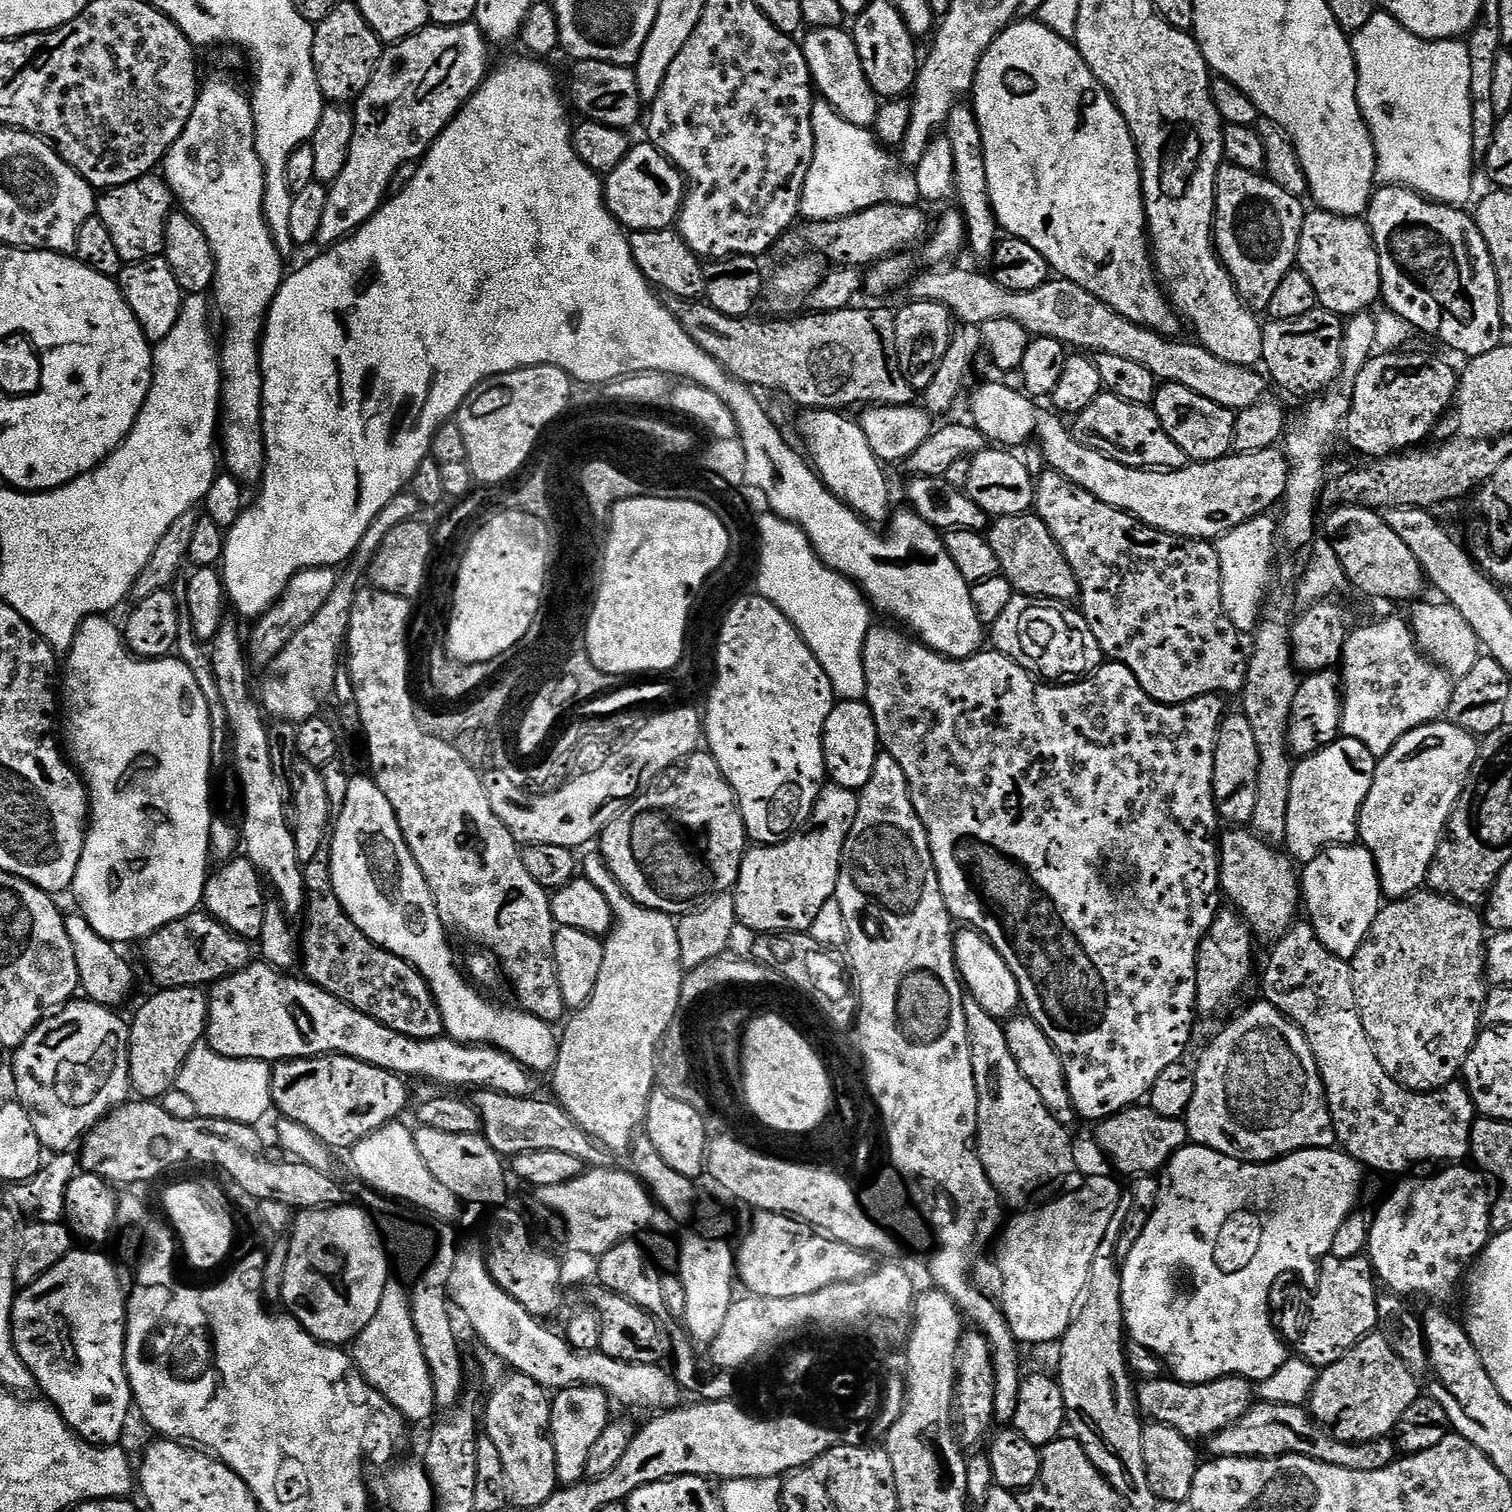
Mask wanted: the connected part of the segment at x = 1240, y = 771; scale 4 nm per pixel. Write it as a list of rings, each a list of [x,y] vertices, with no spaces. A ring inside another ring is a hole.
[[[1243,711],[1225,715],[1220,721],[1214,746],[1212,793],[1216,814],[1221,821],[1229,820],[1232,826],[1248,826],[1254,814],[1254,798],[1258,790],[1258,746],[1254,743],[1254,730],[1246,722]]]

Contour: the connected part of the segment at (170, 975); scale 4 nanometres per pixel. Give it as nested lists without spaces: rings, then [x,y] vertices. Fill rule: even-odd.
[[[204,910],[191,912],[162,926],[145,938],[142,948],[148,976],[160,990],[211,986],[216,981],[242,970],[254,956],[249,941],[222,926]],[[248,948],[251,948],[252,952]]]

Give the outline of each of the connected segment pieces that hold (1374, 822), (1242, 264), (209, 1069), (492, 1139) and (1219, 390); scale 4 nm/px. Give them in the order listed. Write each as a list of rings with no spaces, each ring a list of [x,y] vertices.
[[[1447,722],[1423,724],[1410,730],[1410,734],[1403,736],[1385,756],[1379,757],[1370,794],[1366,794],[1366,802],[1360,807],[1358,840],[1372,855],[1380,891],[1389,901],[1401,900],[1425,887],[1432,859],[1448,827],[1448,817],[1466,790],[1464,783],[1477,764],[1477,737]]]
[[[1227,162],[1216,175],[1214,247],[1228,271],[1240,301],[1253,312],[1263,313],[1278,282],[1293,271],[1296,247],[1306,211],[1301,197],[1286,194],[1267,175],[1247,172]]]
[[[198,1046],[194,1050],[190,1050],[190,1054],[186,1058],[186,1062],[182,1066],[182,1070],[176,1079],[175,1091],[181,1092],[189,1096],[194,1102],[197,1113],[206,1120],[229,1120],[230,1122],[238,1122],[239,1124],[259,1125],[259,1120],[263,1118],[272,1108],[272,1070],[273,1065],[267,1060],[235,1060],[234,1058],[226,1058],[222,1054],[218,1054],[213,1048],[207,1046]]]
[[[483,1090],[477,1091],[475,1096],[474,1103],[477,1112],[480,1113],[482,1135],[501,1158],[521,1156],[538,1150],[554,1150],[578,1158],[585,1166],[609,1167],[608,1149],[601,1148],[594,1140],[589,1140],[579,1126],[565,1114],[559,1103],[551,1099],[536,1100],[535,1095],[511,1096]]]
[[[944,268],[928,270],[915,276],[909,283],[911,299],[913,301],[934,301],[936,304],[947,306],[953,317],[966,324],[979,326],[982,322],[1011,319],[1033,337],[1052,337],[1067,347],[1074,346],[1076,350],[1083,350],[1094,354],[1110,354],[1112,357],[1126,358],[1127,361],[1134,362],[1135,365],[1145,366],[1157,378],[1157,381],[1163,383],[1178,384],[1186,386],[1187,389],[1194,390],[1204,398],[1209,398],[1212,402],[1217,402],[1223,408],[1232,411],[1240,411],[1257,403],[1265,395],[1265,388],[1268,387],[1267,379],[1256,370],[1246,367],[1240,367],[1234,363],[1222,362],[1217,356],[1210,354],[1199,343],[1178,342],[1172,338],[1167,338],[1148,328],[1143,328],[1138,324],[1122,318],[1117,312],[1113,311],[1108,304],[1095,299],[1089,291],[1082,289],[1076,283],[1063,278],[1052,278],[1036,290],[1026,292],[1011,293],[1004,287],[996,284],[995,280],[989,275],[978,274],[972,270],[962,270],[954,268],[944,271]]]

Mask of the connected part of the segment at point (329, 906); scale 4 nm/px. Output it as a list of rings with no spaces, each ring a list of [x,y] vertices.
[[[313,862],[303,865],[304,870],[304,944],[302,940],[302,966],[303,975],[312,983],[317,984],[322,990],[326,990],[334,998],[346,1002],[354,1010],[366,1014],[377,1020],[390,1030],[402,1034],[406,1038],[415,1040],[438,1040],[444,1036],[444,1027],[440,1012],[432,1001],[432,992],[423,978],[417,974],[415,968],[411,968],[402,958],[390,954],[385,948],[379,948],[362,930],[350,922],[350,918],[344,913],[344,907],[338,902],[332,885],[332,873],[328,870],[327,863]]]

